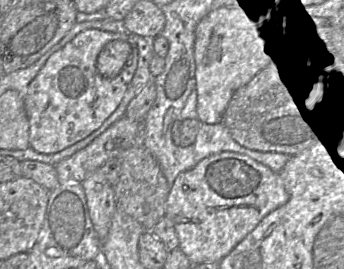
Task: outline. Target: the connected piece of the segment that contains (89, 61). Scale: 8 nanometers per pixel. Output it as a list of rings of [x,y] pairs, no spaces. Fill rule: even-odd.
[[[87,29],[78,33],[70,42],[56,51],[46,61],[38,74],[29,84],[24,98],[29,119],[29,142],[32,149],[42,154],[55,154],[83,140],[97,130],[120,104],[138,65],[137,46],[125,32],[108,32]],[[125,40],[131,46],[131,56],[121,72],[114,78],[103,77],[96,66],[97,58],[103,47],[110,41]]]

